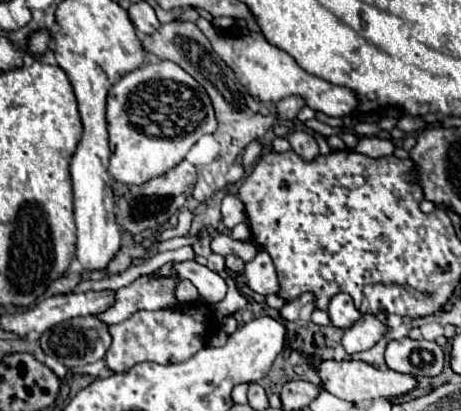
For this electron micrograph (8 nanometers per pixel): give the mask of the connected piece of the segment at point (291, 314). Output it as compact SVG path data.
M305 294L305 298L299 298L297 302L285 304L285 306L279 310L281 320L289 320L289 322L297 320L297 318L299 318L299 310L301 310L301 306L303 306L303 304L307 304L307 302L313 302L313 298L309 298L309 294Z

